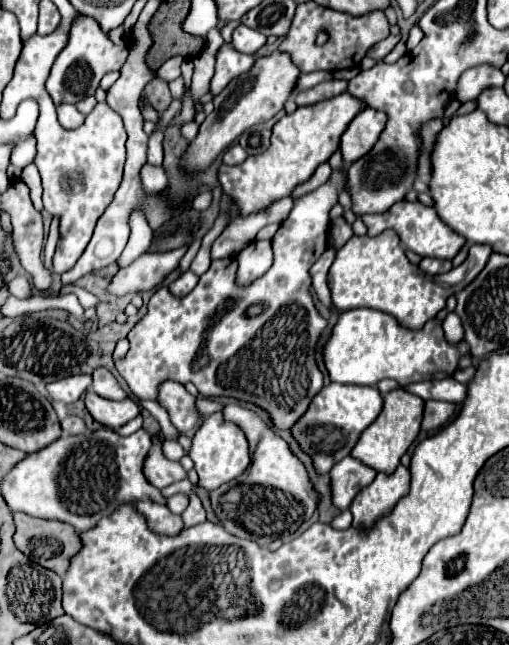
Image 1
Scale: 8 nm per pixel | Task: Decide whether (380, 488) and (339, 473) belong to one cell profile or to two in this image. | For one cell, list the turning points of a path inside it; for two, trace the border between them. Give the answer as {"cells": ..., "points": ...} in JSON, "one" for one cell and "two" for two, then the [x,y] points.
{"cells":"two","points":[[349,510],[349,507],[351,506],[353,499],[365,487],[367,487],[368,484],[371,484],[373,482],[373,479],[375,479],[378,472]]}

